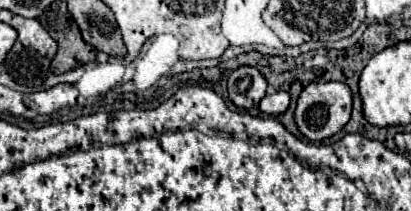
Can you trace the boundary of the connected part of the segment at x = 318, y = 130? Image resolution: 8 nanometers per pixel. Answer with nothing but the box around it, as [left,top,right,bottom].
[296,83,352,141]

